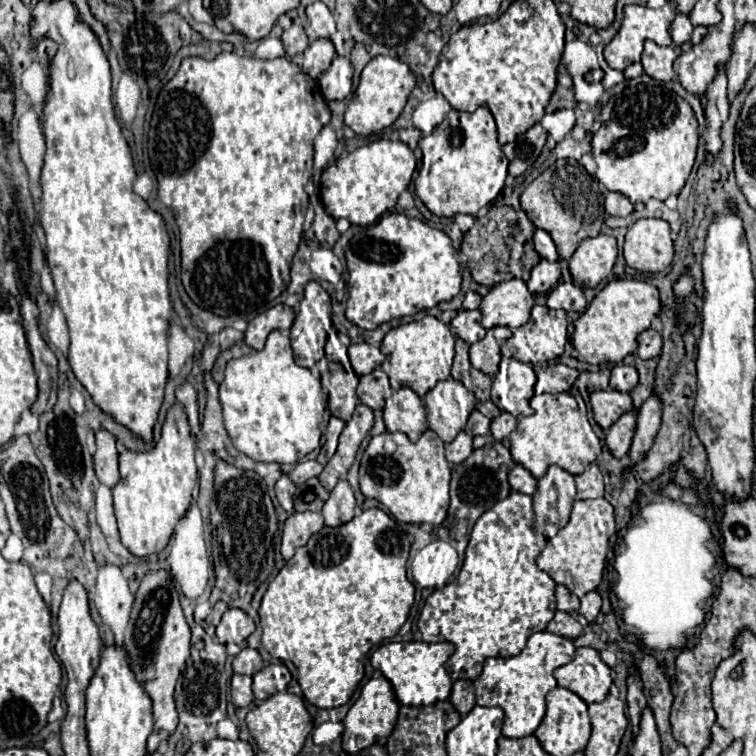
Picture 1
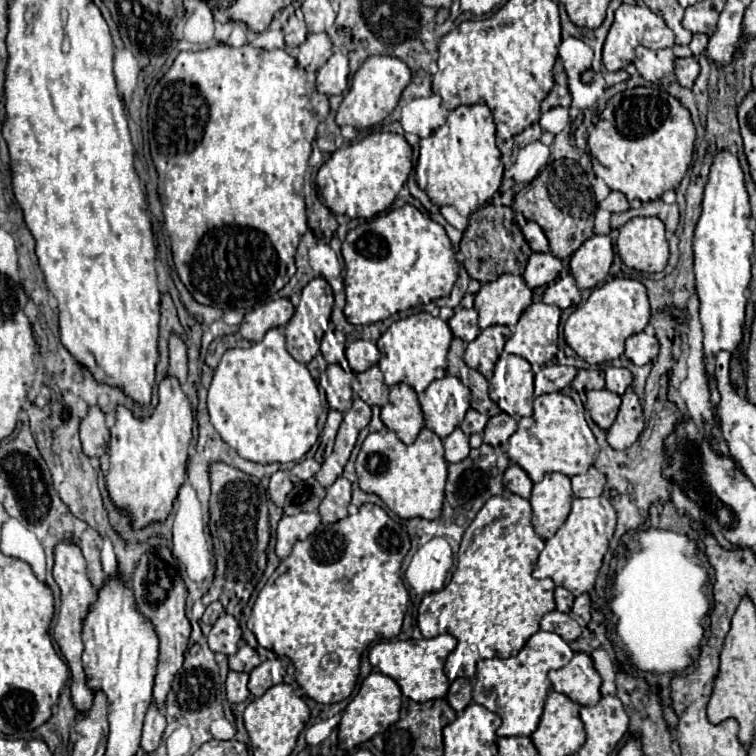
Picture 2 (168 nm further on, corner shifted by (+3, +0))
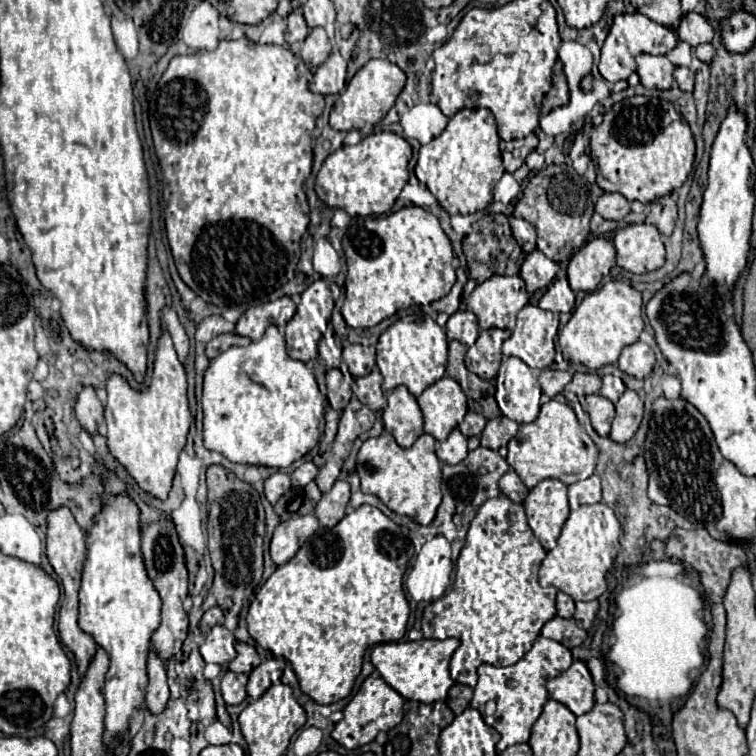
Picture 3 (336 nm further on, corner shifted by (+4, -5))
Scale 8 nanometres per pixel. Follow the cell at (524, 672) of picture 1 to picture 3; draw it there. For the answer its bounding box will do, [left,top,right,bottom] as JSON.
[471,635,573,753]

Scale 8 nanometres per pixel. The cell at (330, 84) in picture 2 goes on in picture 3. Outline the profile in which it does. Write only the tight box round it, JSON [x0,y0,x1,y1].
[309,51,347,95]

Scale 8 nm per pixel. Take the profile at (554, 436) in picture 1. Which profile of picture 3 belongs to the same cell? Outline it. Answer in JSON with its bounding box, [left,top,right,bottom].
[507,399,597,489]

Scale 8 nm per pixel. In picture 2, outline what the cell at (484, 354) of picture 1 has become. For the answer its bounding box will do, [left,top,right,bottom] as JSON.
[464,325,511,378]

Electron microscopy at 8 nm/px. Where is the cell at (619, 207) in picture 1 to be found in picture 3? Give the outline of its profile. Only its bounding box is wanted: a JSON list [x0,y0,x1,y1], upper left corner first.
[595,193,631,221]

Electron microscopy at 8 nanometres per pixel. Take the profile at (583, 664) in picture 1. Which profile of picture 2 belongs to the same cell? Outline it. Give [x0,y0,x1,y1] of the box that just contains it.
[548,652,602,706]

